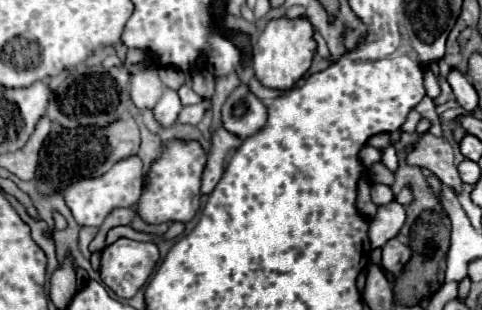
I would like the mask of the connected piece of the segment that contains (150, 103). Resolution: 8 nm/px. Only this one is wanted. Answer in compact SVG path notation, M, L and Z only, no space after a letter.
M141 70L141 72L135 72L131 74L131 100L137 108L141 110L151 110L161 94L165 90L165 84L161 82L157 70Z

